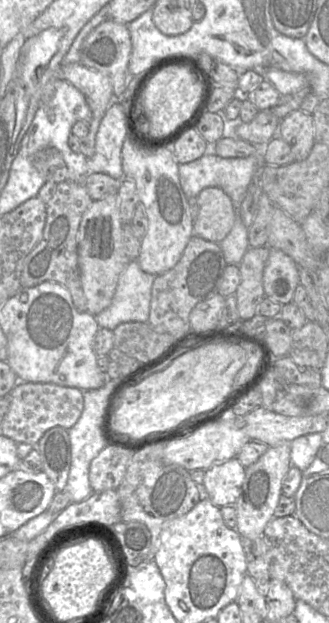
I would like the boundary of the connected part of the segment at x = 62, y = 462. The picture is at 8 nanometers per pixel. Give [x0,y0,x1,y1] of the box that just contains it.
[35,427,72,514]

